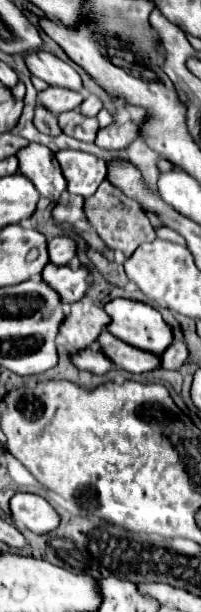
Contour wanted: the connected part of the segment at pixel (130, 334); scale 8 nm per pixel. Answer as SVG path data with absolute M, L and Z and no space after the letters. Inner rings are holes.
M117 298L105 304L105 312L111 316L111 324L107 326L109 332L127 344L163 354L173 342L171 326L155 308L143 302Z

